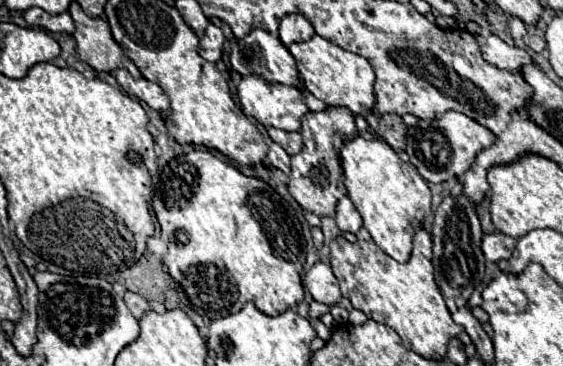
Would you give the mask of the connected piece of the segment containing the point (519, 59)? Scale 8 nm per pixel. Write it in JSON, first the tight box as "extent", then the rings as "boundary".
{"extent":[475,34,533,74],"boundary":[[[493,34],[475,36],[475,40],[483,52],[483,58],[501,70],[509,70],[509,72],[517,74],[523,66],[533,64],[533,58],[525,50],[521,50],[517,46],[509,46]]]}

